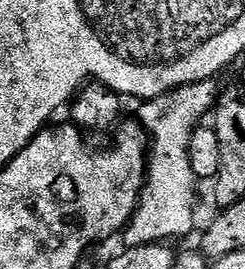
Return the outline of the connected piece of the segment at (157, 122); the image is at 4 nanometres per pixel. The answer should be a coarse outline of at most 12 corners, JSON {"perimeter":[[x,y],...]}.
{"perimeter":[[212,78],[140,103],[141,200],[124,241],[189,234],[191,136],[218,105]]}

